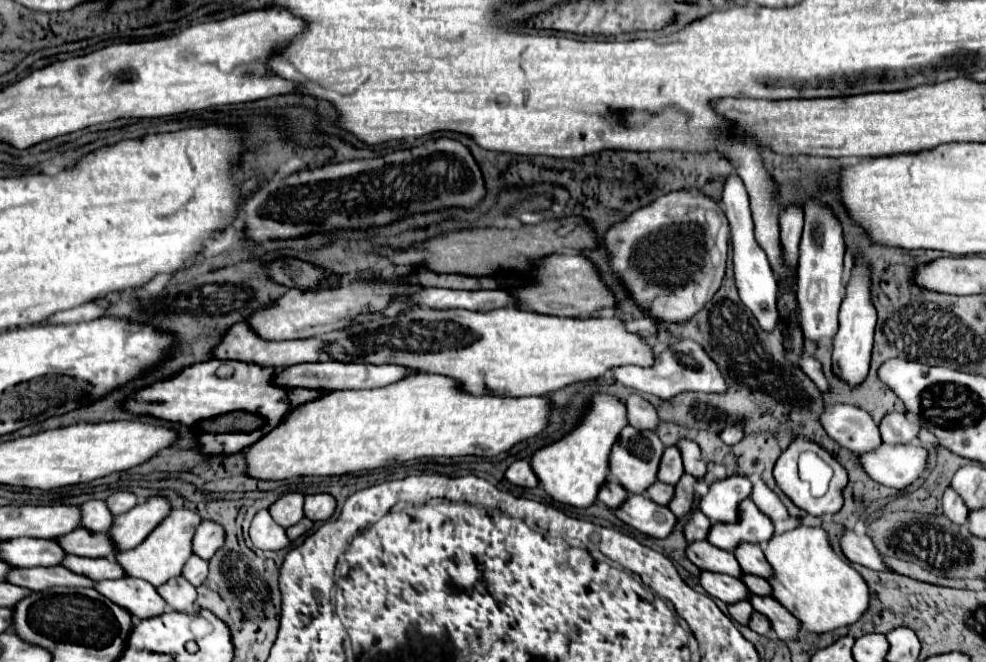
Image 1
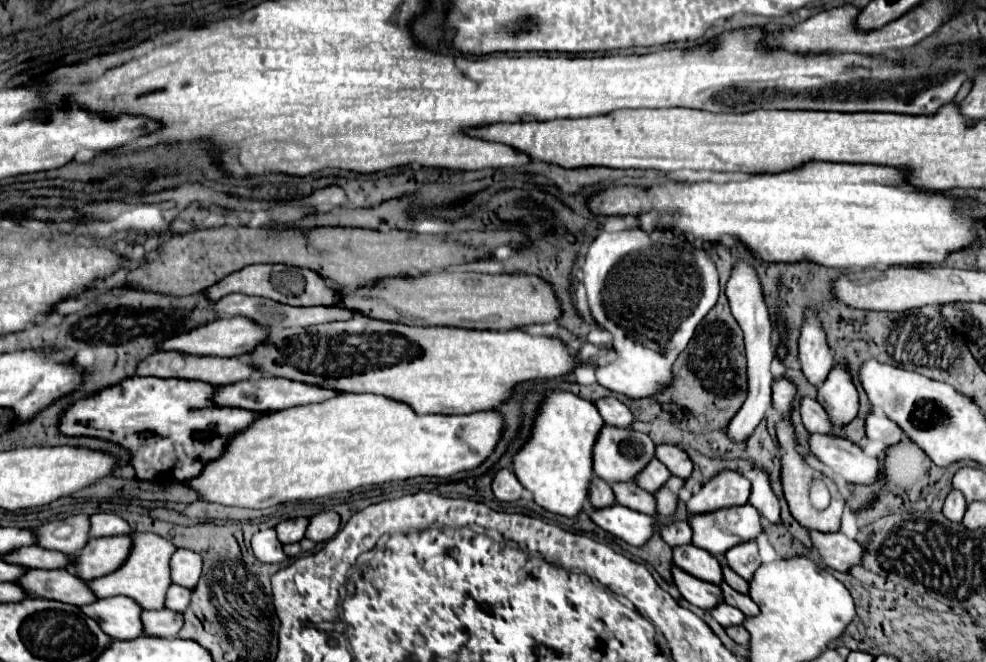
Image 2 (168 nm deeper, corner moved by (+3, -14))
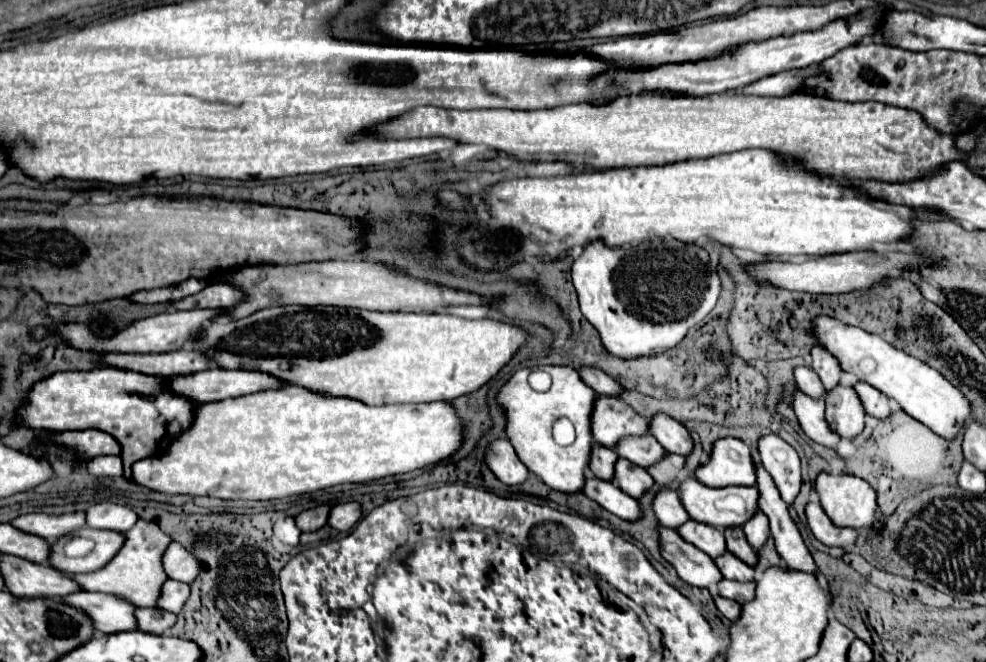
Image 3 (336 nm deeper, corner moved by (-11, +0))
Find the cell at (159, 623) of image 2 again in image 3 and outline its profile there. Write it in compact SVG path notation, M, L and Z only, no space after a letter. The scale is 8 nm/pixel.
M143 608L143 610L135 610L135 618L137 618L137 630L147 632L147 634L157 634L157 636L165 636L169 634L169 628L175 624L175 614L163 614L161 610L155 608Z

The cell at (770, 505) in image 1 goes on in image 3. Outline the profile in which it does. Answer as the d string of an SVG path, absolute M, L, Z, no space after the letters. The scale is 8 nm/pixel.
M765 434L759 438L757 452L759 452L761 464L775 478L775 484L781 492L781 498L787 504L793 504L793 500L801 488L799 456L797 456L795 448L789 446L777 434Z

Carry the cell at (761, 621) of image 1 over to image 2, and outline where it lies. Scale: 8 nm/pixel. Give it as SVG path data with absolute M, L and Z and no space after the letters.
M743 626L727 628L727 634L729 634L737 644L743 644L743 646L747 646L747 644L749 644L749 632L747 632Z

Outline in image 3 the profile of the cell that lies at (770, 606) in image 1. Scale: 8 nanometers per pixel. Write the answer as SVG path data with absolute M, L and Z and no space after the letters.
M729 550L725 554L721 554L719 558L715 558L715 564L721 570L723 578L727 578L727 580L739 580L739 582L755 580L755 570L751 566L747 566L745 562L741 562Z

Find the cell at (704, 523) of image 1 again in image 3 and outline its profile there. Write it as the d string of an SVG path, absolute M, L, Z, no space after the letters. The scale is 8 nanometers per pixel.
M661 488L653 498L653 512L661 526L677 528L689 520L689 514L683 510L679 496L673 488Z

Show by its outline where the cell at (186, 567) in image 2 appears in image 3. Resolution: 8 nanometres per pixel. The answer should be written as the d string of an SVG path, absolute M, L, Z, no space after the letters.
M171 542L163 554L163 570L167 578L191 584L197 578L201 566L199 562L195 562L195 556L183 550L183 546L179 546L177 542Z

